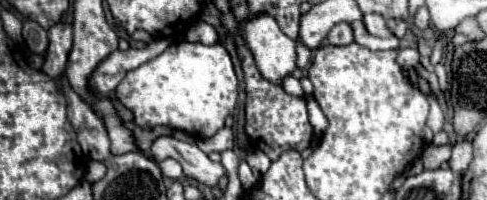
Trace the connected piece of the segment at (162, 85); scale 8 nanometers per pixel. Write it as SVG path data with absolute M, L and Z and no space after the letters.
M178 42L158 58L128 72L116 88L116 98L134 114L136 126L168 126L200 140L214 136L224 126L226 116L232 114L238 98L238 78L232 58L220 42L212 46Z

